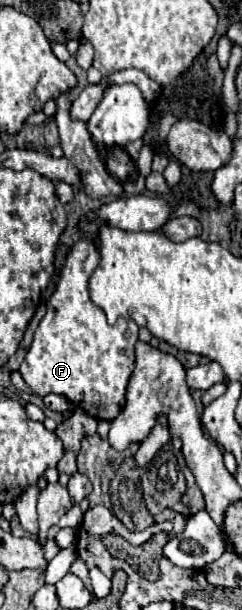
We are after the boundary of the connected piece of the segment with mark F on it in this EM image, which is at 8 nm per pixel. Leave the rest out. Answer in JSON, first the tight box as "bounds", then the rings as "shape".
{"bounds":[19,238,139,420],"shape":[[[81,238],[73,244],[59,284],[47,302],[47,314],[35,330],[29,356],[21,362],[19,372],[33,396],[45,398],[47,394],[61,394],[95,418],[113,420],[125,406],[125,388],[135,366],[139,328],[133,320],[123,318],[113,326],[107,324],[105,312],[89,300],[87,282],[97,262],[99,254],[91,240]]]}

